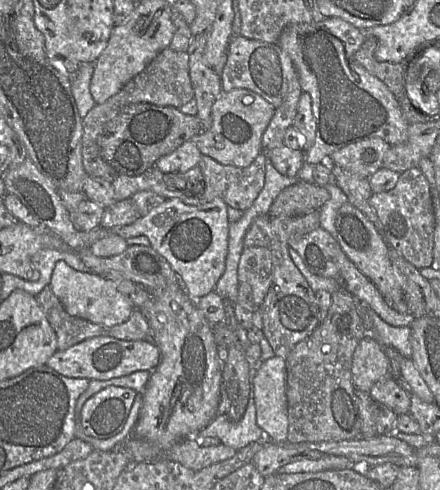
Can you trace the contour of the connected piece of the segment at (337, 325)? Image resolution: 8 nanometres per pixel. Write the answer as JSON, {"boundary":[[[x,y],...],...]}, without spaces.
{"boundary":[[[341,286],[331,294],[332,303],[317,328],[291,350],[286,364],[286,396],[288,403],[287,442],[328,442],[361,438],[361,418],[356,389],[352,383],[352,361],[356,347],[366,336],[359,315],[359,302]]]}

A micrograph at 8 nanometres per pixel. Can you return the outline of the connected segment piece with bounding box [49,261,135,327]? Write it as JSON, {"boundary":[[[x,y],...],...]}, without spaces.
{"boundary":[[[64,261],[56,262],[49,286],[59,299],[66,312],[103,326],[114,326],[128,320],[134,306],[132,302],[118,291],[113,281],[92,272],[80,272]]]}

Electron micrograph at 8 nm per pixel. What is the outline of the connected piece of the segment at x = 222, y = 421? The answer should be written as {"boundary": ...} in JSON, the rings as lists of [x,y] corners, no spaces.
{"boundary":[[[251,365],[249,375],[250,395],[241,420],[231,422],[225,414],[217,415],[206,427],[193,436],[197,442],[206,437],[214,437],[218,438],[222,444],[237,451],[264,438],[264,432],[256,422],[256,407],[252,388],[256,370],[257,365]]]}

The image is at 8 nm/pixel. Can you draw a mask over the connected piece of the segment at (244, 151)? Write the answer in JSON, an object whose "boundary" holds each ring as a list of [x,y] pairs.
{"boundary":[[[237,88],[222,92],[214,102],[211,110],[212,124],[209,130],[201,131],[192,140],[202,155],[209,156],[218,163],[227,166],[247,167],[262,151],[262,138],[276,108],[255,92]]]}

